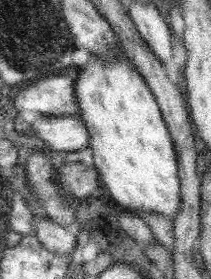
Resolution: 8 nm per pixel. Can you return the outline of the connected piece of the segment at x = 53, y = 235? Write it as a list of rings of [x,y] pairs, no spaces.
[[[37,216],[33,236],[43,249],[47,249],[55,256],[71,256],[75,247],[75,236],[47,217]]]

